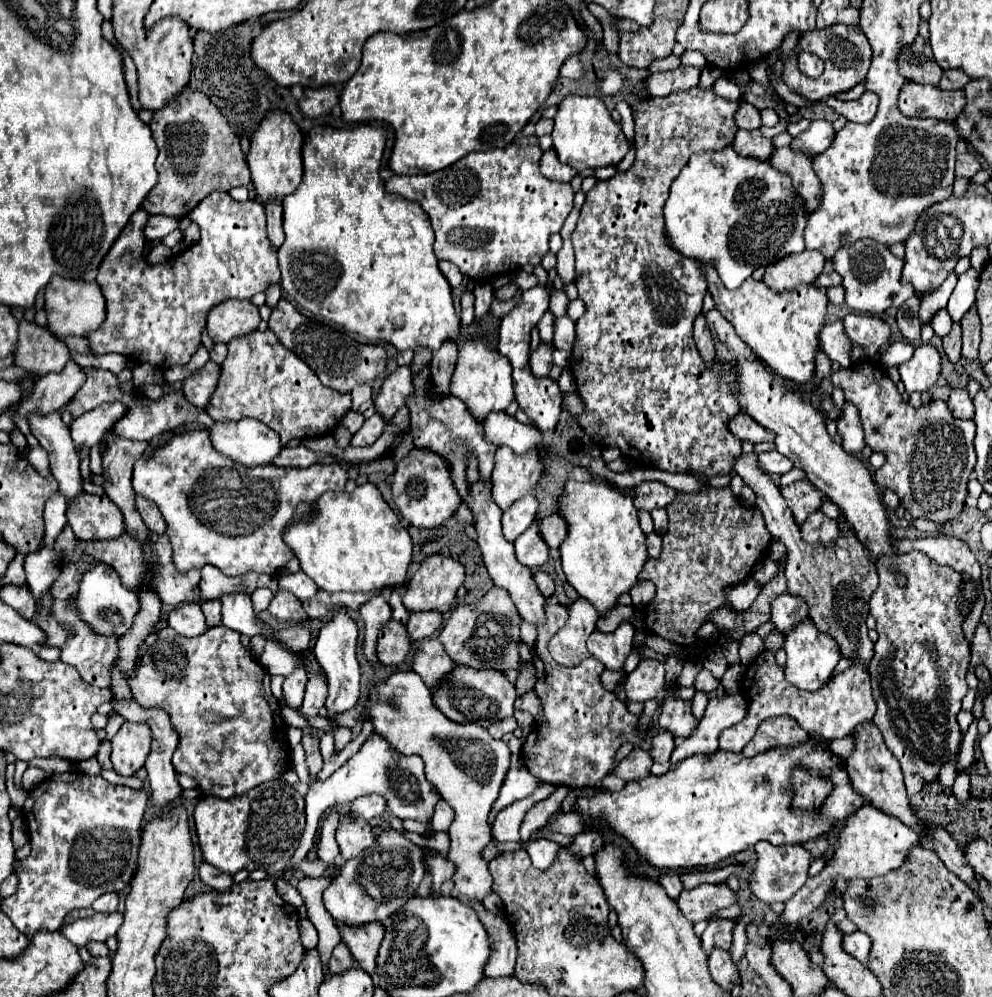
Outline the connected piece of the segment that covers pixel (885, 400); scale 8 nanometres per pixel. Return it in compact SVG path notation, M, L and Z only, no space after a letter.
M817 350L815 354L815 374L811 378L811 384L789 384L797 386L799 394L813 394L821 386L821 382L829 378L833 386L839 386L845 394L845 400L855 404L859 408L863 430L865 430L865 444L873 452L885 454L885 464L875 470L875 482L879 488L891 488L897 492L899 502L905 506L905 510L913 518L925 518L933 522L947 522L957 518L965 508L965 496L967 496L967 482L971 478L971 472L975 468L975 448L973 448L973 436L975 436L975 424L973 420L959 420L951 414L947 408L947 402L943 400L931 400L929 404L921 408L913 408L909 402L905 402L895 386L895 382L887 376L885 368L877 364L873 358L859 360L851 364L849 368L841 368L839 372L831 370L831 360L825 354L825 350Z

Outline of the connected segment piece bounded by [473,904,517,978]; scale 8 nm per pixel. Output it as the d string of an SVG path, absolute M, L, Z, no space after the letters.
M473 904L473 908L477 910L479 918L487 924L487 928L499 928L499 944L495 944L495 952L487 962L487 976L491 978L513 976L517 960L517 944L509 922L501 914L489 914L483 904Z

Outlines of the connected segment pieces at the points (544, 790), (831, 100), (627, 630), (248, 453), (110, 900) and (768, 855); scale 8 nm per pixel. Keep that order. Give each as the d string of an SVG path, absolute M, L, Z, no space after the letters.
M541 784L541 788L537 788L531 796L505 806L493 822L493 840L495 842L521 842L519 827L525 814L539 800L545 800L551 792L555 792L555 788L557 788L555 784Z
M865 92L859 100L851 100L851 102L843 102L835 96L827 98L827 104L831 108L837 110L837 114L845 116L847 120L851 122L871 122L875 118L875 112L877 112L877 104L879 104L879 98L875 96L875 92Z
M629 622L619 624L617 630L609 634L595 628L595 632L587 640L587 650L607 670L623 670L625 660L633 646L633 636L635 636L635 628Z
M243 418L231 424L215 422L209 432L215 450L247 468L273 464L283 448L279 434L255 418Z
M107 892L107 894L99 896L93 902L93 910L95 912L117 912L117 894L115 892Z
M759 842L755 846L757 850L757 866L751 878L751 890L753 894L765 902L785 902L789 900L809 878L809 866L811 866L811 852L807 848L803 848L801 844L781 844L775 846L771 842Z

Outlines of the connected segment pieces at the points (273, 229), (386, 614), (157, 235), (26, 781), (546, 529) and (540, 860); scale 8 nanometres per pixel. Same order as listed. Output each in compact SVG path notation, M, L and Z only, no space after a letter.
M269 202L265 204L265 212L267 212L267 234L271 240L271 246L275 250L281 248L281 244L285 242L285 232L283 232L283 208L279 202Z
M379 594L373 596L369 602L365 602L359 608L361 620L365 624L365 642L363 642L363 654L367 658L367 662L377 668L381 666L379 658L377 658L377 638L381 634L381 630L385 628L385 624L391 620L391 606L387 604L387 600Z
M149 216L147 226L145 226L145 238L147 240L161 240L169 232L177 230L181 224L181 218L173 216Z
M27 768L25 774L23 774L23 788L25 788L25 790L35 788L37 784L41 784L41 782L45 780L45 776L47 776L47 774L45 774L41 768Z
M555 512L555 514L545 516L545 518L541 520L539 530L543 532L543 538L547 540L547 546L549 546L549 548L559 548L561 542L567 538L569 526L567 526L567 520L565 520L559 512Z
M541 838L537 842L527 842L525 850L529 852L535 868L547 870L557 860L557 852L561 850L561 844L547 840L547 838Z

